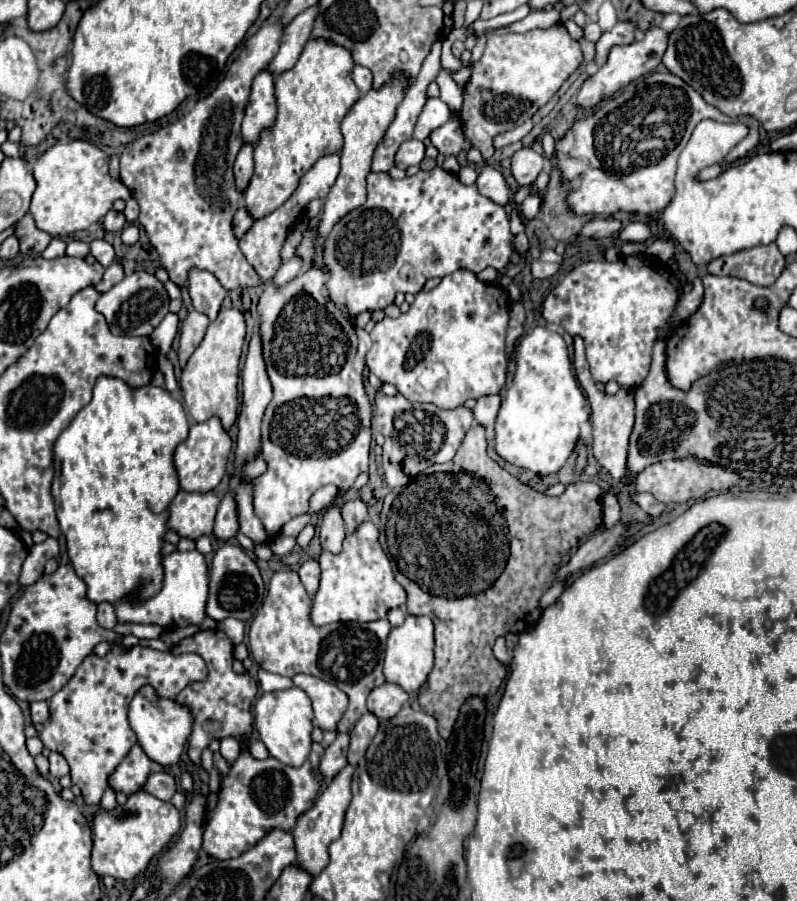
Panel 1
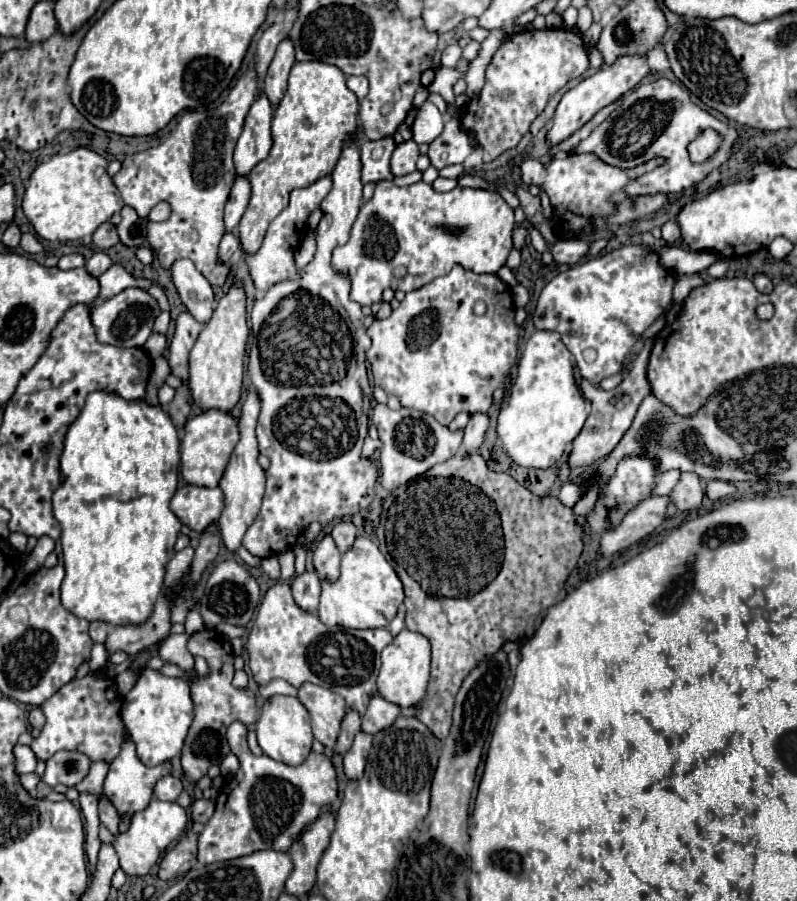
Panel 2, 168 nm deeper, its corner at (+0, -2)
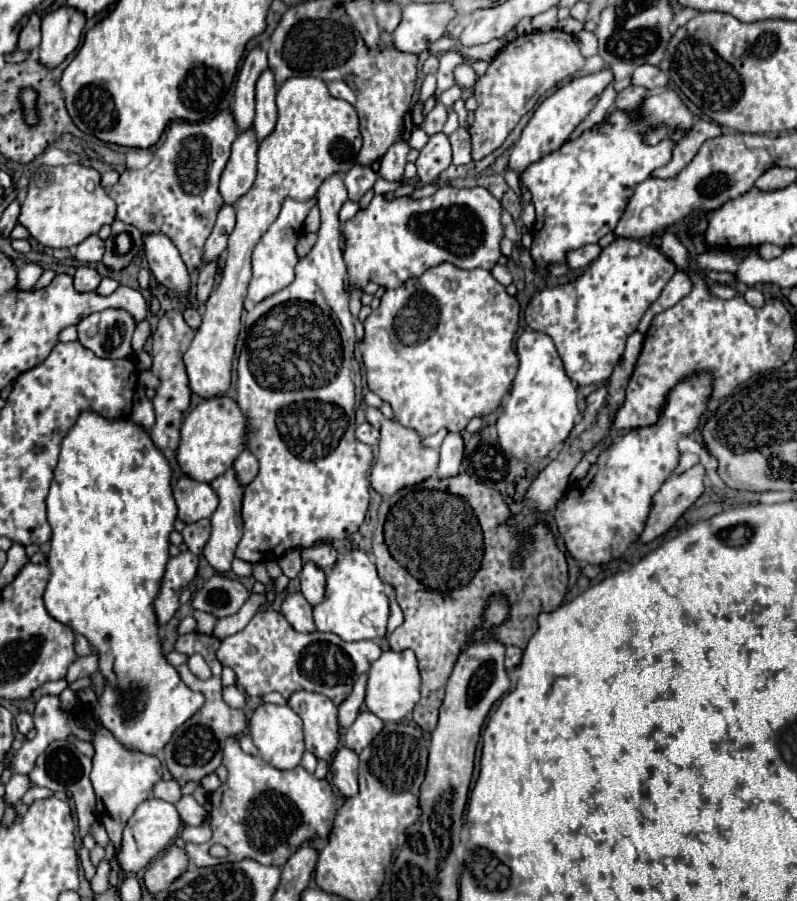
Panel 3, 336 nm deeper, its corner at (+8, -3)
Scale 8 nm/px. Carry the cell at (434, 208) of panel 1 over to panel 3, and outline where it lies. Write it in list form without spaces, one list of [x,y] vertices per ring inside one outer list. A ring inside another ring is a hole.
[[[442,186],[434,196],[414,200],[410,196],[400,196],[394,200],[388,200],[384,194],[378,194],[372,198],[368,208],[358,210],[354,218],[350,218],[342,226],[344,234],[344,262],[348,268],[348,280],[344,282],[346,292],[364,290],[368,282],[376,282],[382,288],[398,288],[408,278],[418,278],[428,268],[438,266],[442,262],[450,262],[462,270],[474,270],[484,268],[492,270],[500,252],[500,240],[504,236],[504,226],[500,222],[502,206],[488,194],[488,190],[476,186],[476,188],[454,188],[454,186]]]

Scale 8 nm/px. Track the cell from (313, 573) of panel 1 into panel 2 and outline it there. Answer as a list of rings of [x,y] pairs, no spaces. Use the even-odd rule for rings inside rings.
[[[302,573],[292,579],[290,583],[292,595],[296,605],[304,609],[306,613],[316,613],[318,609],[318,599],[320,599],[320,579],[316,573]]]

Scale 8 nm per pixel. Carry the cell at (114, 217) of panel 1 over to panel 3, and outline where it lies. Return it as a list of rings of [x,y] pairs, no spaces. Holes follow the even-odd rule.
[[[92,234],[88,236],[84,242],[78,244],[78,250],[76,250],[76,260],[80,262],[88,262],[88,264],[96,264],[98,260],[102,260],[104,256],[104,242],[100,240],[100,236]]]

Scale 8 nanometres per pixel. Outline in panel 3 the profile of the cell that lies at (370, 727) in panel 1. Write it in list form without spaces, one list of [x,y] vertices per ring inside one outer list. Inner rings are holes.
[[[342,746],[334,754],[330,762],[330,772],[332,772],[332,784],[344,796],[354,796],[358,792],[358,754],[352,748]]]

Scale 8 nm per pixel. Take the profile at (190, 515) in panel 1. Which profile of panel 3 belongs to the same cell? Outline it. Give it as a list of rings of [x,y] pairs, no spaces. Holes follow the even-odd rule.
[[[182,476],[176,482],[174,498],[178,504],[178,518],[184,524],[194,524],[202,518],[210,518],[218,506],[218,498],[212,486],[196,482],[188,476]]]

